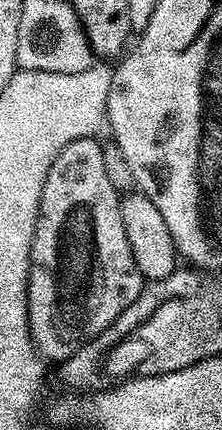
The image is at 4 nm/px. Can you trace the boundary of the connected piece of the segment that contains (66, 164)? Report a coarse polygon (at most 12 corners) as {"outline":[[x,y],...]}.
{"outline":[[103,145],[43,184],[29,331],[66,362],[143,285]]}

